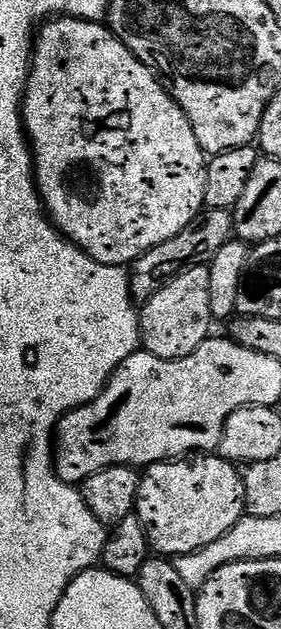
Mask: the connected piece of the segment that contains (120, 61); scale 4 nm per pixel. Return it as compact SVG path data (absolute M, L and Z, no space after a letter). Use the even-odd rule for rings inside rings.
M62 16L41 25L33 42L33 58L29 66L25 98L21 102L21 118L33 153L33 178L37 182L37 192L45 206L46 217L53 221L58 232L70 244L82 248L91 258L95 258L95 262L110 266L132 265L147 250L167 242L167 238L175 238L175 234L182 232L202 215L205 208L207 154L199 146L199 138L195 138L195 130L191 130L187 114L183 114L183 110L170 98L156 74L143 66L143 62L139 62L139 58L135 58L135 54L131 54L131 50L127 50L127 46L123 46L123 42L104 23Z

